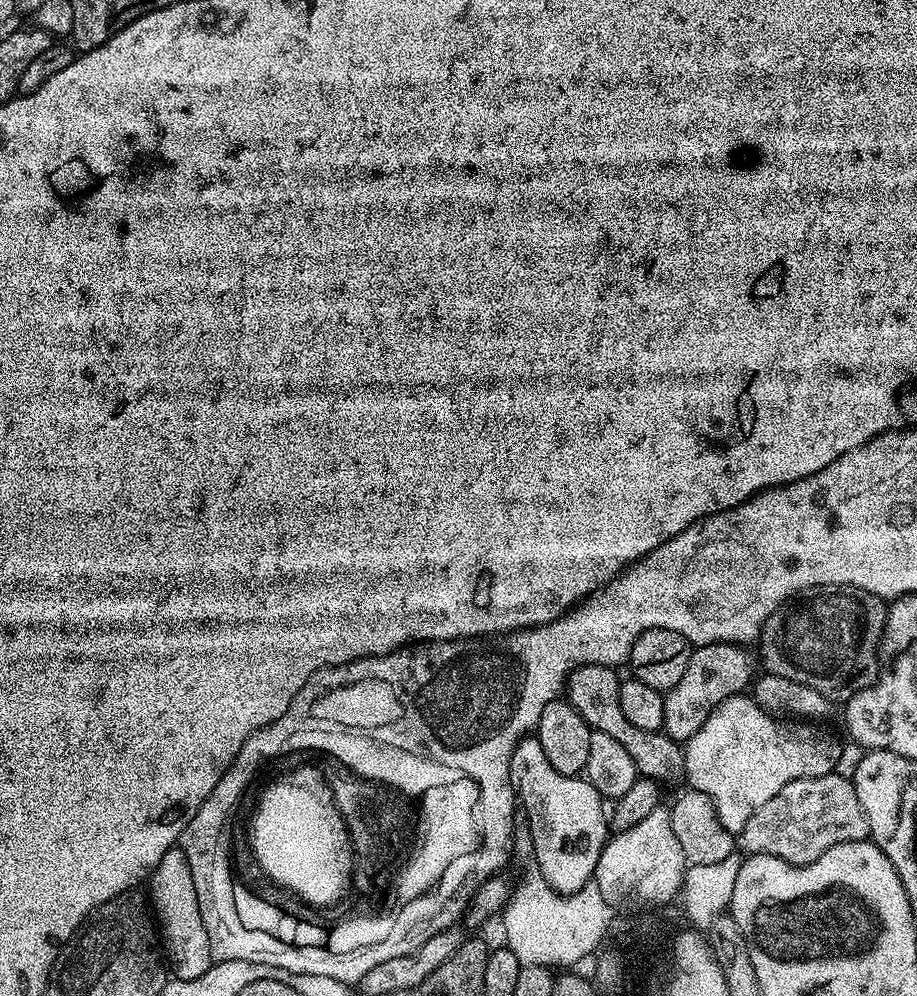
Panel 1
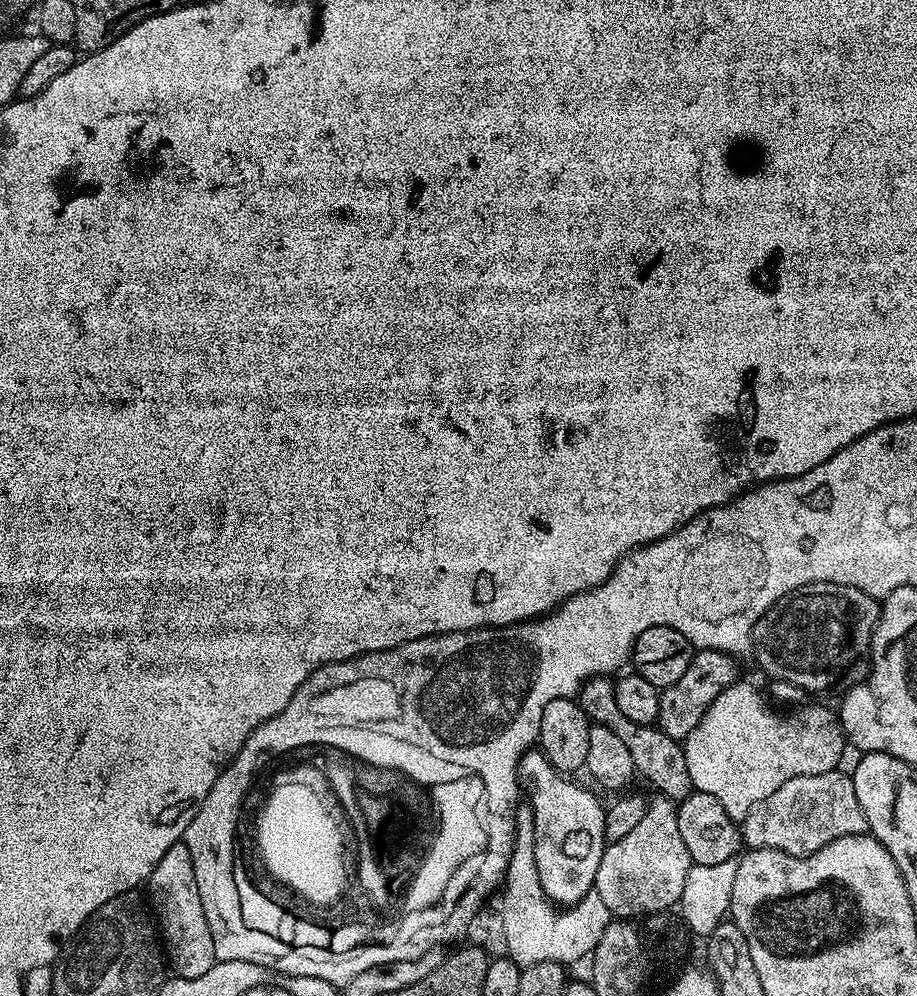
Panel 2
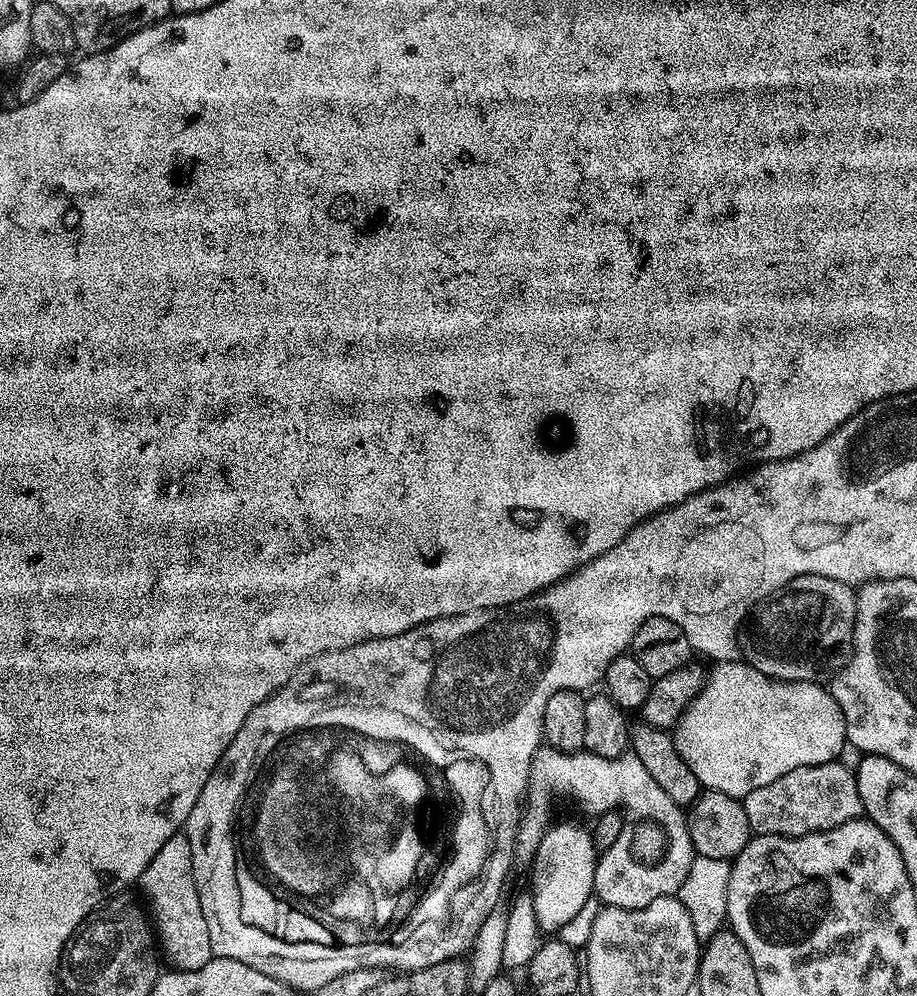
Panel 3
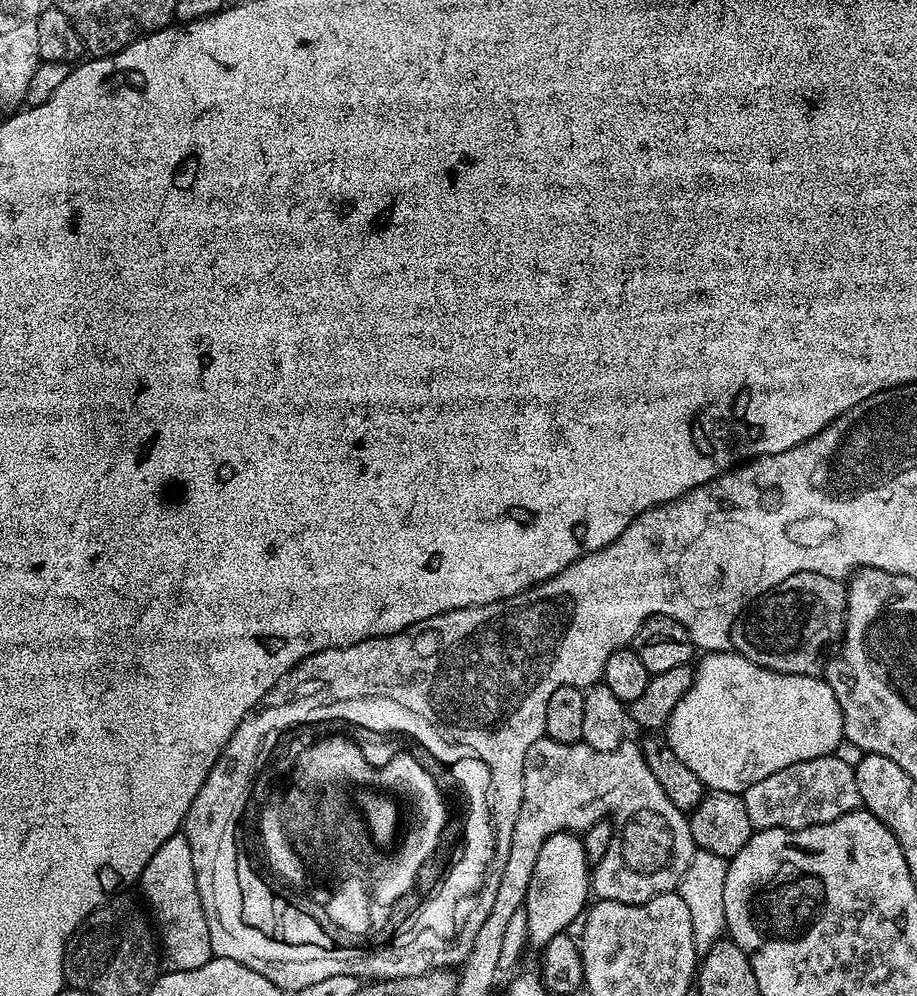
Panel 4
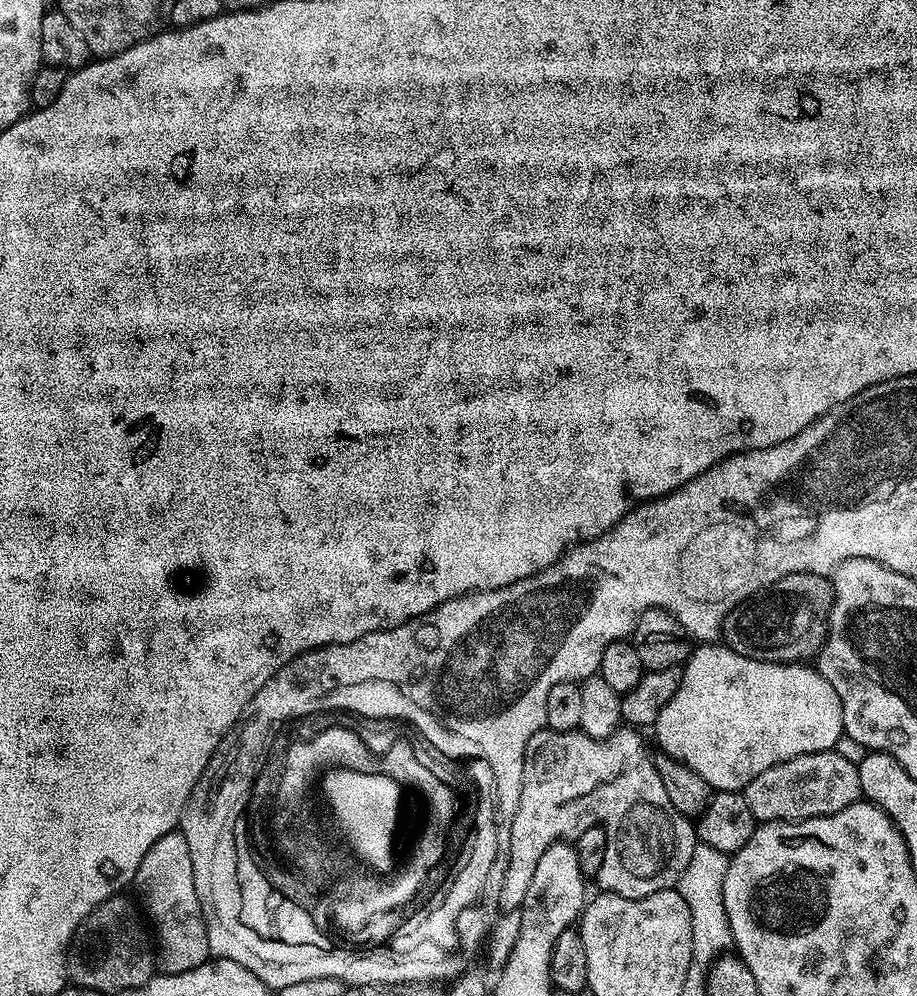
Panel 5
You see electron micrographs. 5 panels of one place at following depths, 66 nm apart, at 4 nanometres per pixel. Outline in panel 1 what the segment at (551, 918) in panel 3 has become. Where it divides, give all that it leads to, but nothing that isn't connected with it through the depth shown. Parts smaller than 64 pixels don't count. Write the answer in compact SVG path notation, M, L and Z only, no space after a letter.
M532 734L525 736L517 744L510 758L510 778L519 807L524 808L528 815L532 835L532 856L534 861L536 860L535 867L539 875L543 876L544 881L556 892L567 894L582 890L595 877L598 858L610 839L610 824L606 819L605 801L600 792L594 790L594 786L587 778L558 774L558 770L554 770L554 766L550 766L550 761L546 759L546 750L542 750L542 742Z

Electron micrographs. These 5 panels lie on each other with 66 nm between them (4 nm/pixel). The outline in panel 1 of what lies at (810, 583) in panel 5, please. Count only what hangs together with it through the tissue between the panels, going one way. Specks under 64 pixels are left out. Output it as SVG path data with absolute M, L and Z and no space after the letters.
M813 588L770 614L761 628L758 645L763 671L802 682L830 702L846 702L880 676L880 640L888 609L885 597L870 594L865 588Z

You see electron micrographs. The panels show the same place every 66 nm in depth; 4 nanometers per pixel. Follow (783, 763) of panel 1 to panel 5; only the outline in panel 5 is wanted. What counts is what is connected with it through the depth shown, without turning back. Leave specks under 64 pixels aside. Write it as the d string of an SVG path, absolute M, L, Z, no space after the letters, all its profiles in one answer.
M704 642L699 646L693 647L686 663L683 665L678 690L674 694L674 698L670 698L670 702L666 702L662 714L658 714L654 725L656 740L660 743L659 751L663 755L690 766L690 770L694 770L694 774L702 774L702 778L706 778L706 782L712 789L721 792L739 792L751 780L758 778L758 774L762 774L762 770L770 770L770 766L778 766L778 762L786 762L798 754L833 751L838 738L845 735L842 702L838 698L838 690L834 690L834 686L830 686L830 682L826 682L826 678L822 678L820 671L815 667L808 667L812 666L804 662L798 664L775 664L765 660L751 660L734 650L730 650L720 642Z

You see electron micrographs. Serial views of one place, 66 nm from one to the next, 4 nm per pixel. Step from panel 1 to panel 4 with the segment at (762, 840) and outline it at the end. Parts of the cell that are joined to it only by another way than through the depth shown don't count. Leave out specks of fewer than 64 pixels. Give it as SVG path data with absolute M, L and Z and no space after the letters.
M836 755L810 758L806 762L794 762L762 782L754 782L742 793L746 814L750 814L753 829L805 828L834 822L842 814L850 814L861 807L858 794L858 778L855 768L846 766Z

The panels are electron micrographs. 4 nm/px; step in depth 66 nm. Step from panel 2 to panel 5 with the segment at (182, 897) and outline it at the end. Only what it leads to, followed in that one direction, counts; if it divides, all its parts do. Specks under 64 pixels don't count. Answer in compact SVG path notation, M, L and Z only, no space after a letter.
M177 830L162 834L162 838L146 850L146 858L142 858L142 866L138 866L136 871L135 888L142 908L144 903L146 916L148 911L150 924L152 919L151 927L158 941L159 967L161 964L164 967L161 969L171 974L207 964L210 959L208 931L198 902L198 890L194 890L194 866L190 862L190 846L186 846L183 832Z

